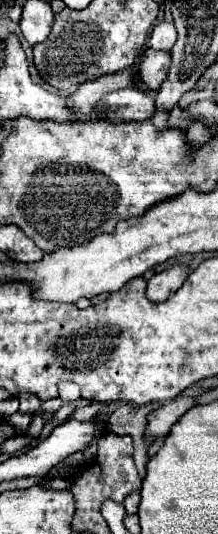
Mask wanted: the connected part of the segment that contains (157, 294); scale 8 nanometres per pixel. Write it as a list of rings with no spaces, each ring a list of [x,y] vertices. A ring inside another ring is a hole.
[[[177,263],[173,267],[153,275],[149,279],[149,285],[147,285],[147,297],[155,303],[167,299],[169,295],[173,295],[183,285],[187,275],[189,275],[189,267],[183,263]]]

